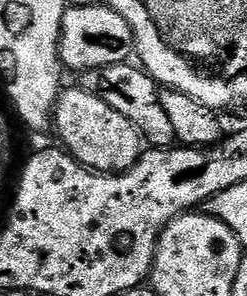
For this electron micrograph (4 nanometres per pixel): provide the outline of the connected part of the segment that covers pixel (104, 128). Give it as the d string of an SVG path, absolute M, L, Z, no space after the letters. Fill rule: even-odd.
M66 87L62 91L57 100L57 108L53 111L53 124L61 135L60 143L67 149L69 155L95 172L106 174L126 172L139 162L143 151L140 130L127 118L123 118L119 110L107 106L103 98L86 92L84 87Z

